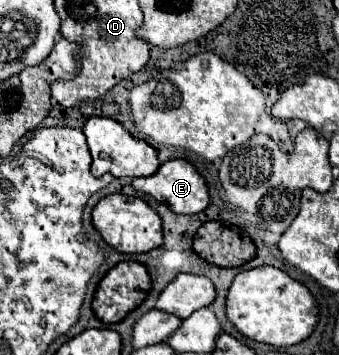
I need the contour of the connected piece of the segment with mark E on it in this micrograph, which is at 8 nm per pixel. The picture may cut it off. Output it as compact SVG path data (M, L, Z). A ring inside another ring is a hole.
M167 160L149 178L133 178L131 186L139 192L145 192L145 194L153 196L157 202L167 204L169 210L175 212L175 214L197 214L197 212L205 210L207 204L209 204L209 194L207 194L205 180L193 168L193 164L189 164L187 160Z

